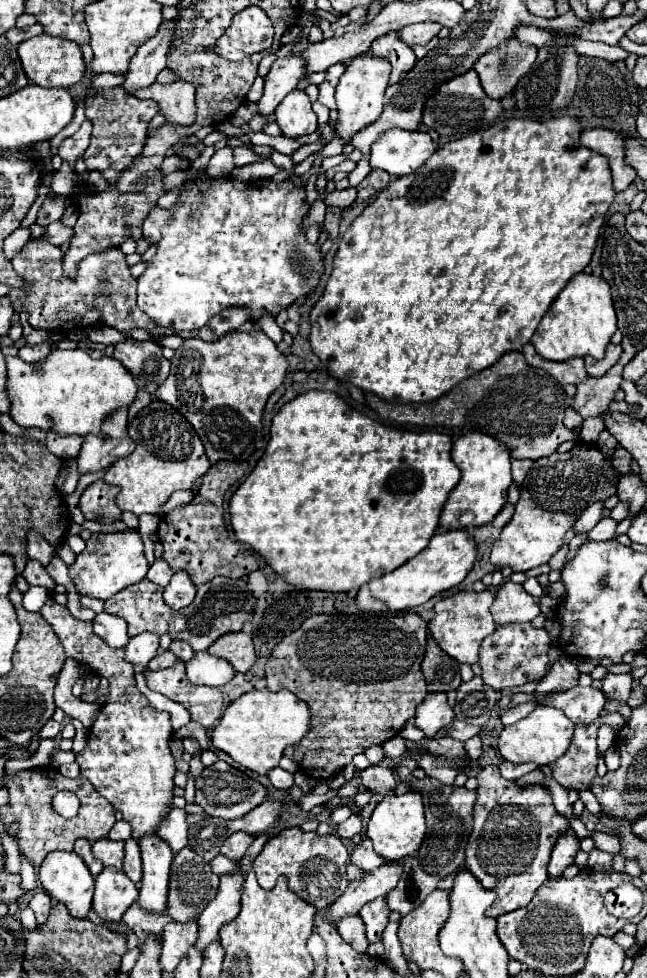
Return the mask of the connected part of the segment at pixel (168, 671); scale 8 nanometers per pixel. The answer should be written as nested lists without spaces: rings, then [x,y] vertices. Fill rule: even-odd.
[[[177,660],[175,666],[153,672],[145,672],[147,686],[165,694],[167,698],[183,704],[191,712],[191,720],[201,722],[205,728],[211,728],[219,722],[223,714],[223,694],[219,688],[195,686],[185,674],[185,664]]]

